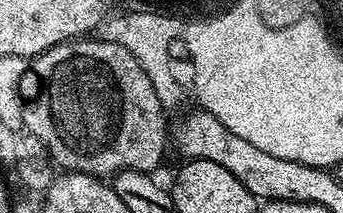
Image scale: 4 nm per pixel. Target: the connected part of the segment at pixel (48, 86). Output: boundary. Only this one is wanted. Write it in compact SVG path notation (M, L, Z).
M82 36L77 40L59 42L52 49L45 50L42 54L37 55L32 62L32 74L38 77L38 82L42 85L42 91L31 102L29 99L22 107L24 130L25 133L31 134L43 144L49 154L49 161L55 167L62 166L58 168L71 174L93 174L95 176L113 176L119 174L122 170L157 171L157 166L161 164L162 157L166 154L166 142L168 146L168 126L166 130L166 117L168 117L168 114L160 104L159 97L156 96L152 80L145 74L132 52L128 52L120 44L101 42L95 36Z

